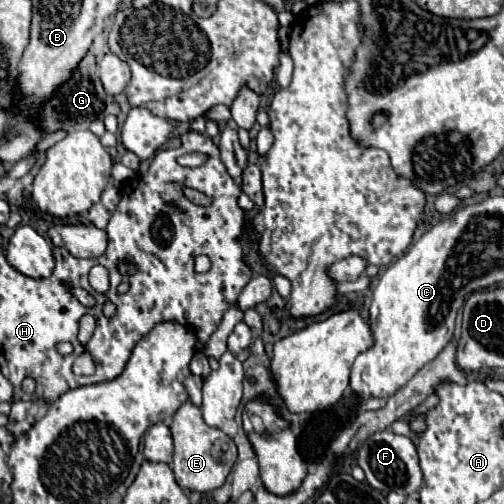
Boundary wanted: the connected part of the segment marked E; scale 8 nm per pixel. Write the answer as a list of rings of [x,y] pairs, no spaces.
[[[184,402],[176,410],[170,430],[172,430],[172,438],[174,438],[172,470],[176,474],[176,482],[180,484],[180,488],[190,490],[190,492],[208,492],[208,490],[220,488],[236,462],[234,440],[228,438],[222,430],[210,428],[202,420],[200,408],[196,408],[192,402]]]

